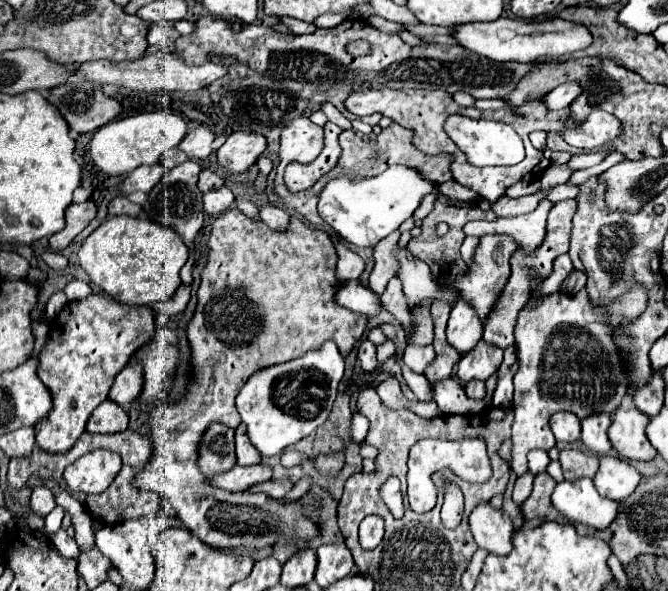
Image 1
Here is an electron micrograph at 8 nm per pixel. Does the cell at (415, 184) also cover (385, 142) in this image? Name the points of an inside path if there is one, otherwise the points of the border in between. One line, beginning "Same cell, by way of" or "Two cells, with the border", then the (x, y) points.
Two cells, with the border (364, 180), (365, 178), (372, 178), (382, 174), (389, 166), (400, 164), (419, 169), (428, 179), (434, 179), (438, 184)

